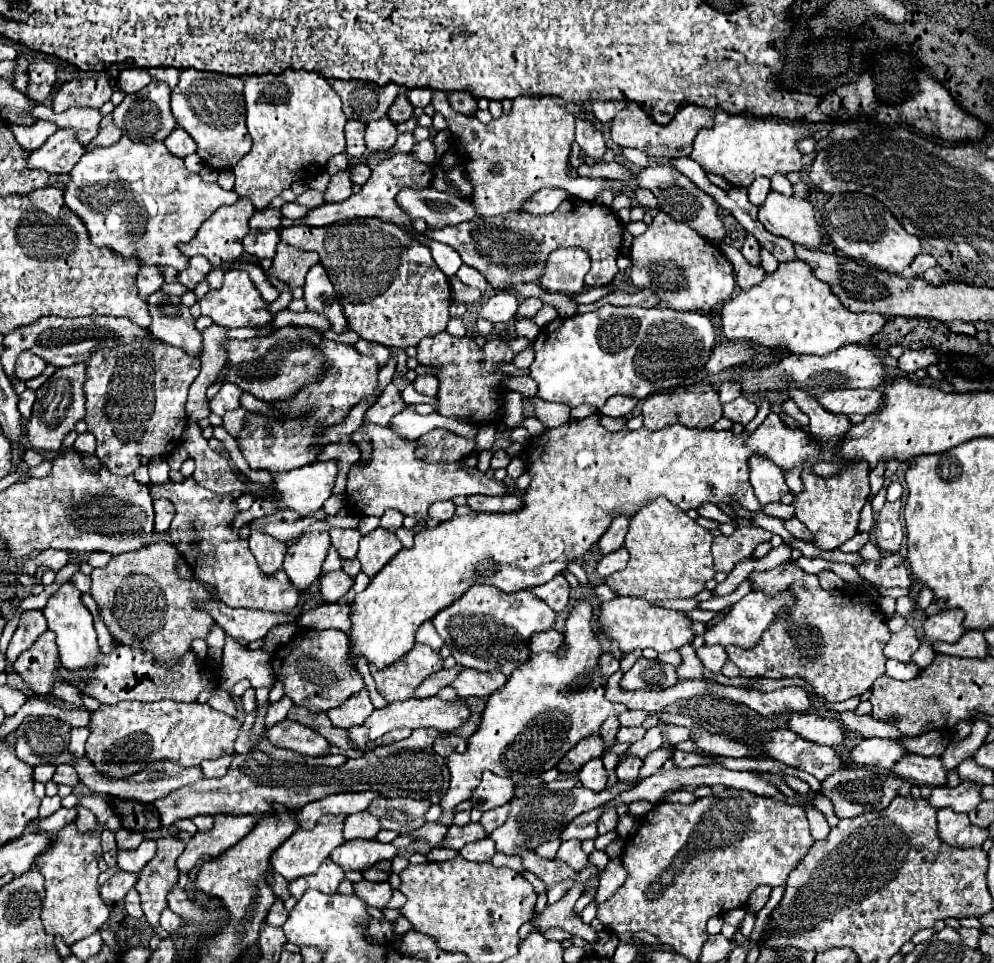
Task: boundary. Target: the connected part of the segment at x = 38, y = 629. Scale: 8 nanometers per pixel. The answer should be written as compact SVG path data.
M32 609L32 611L24 611L20 615L18 627L10 639L8 651L6 651L6 659L8 663L14 663L16 657L26 651L44 631L46 631L46 619L42 617L42 609Z

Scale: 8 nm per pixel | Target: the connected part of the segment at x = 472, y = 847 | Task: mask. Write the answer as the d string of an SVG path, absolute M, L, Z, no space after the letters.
M484 837L482 841L476 843L468 843L460 849L460 855L468 861L490 861L494 857L496 849L494 849L494 841L490 837Z

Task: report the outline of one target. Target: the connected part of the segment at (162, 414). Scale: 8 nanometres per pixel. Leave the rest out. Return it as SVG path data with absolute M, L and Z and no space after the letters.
M148 337L148 339L142 339L142 341L132 341L132 343L126 343L126 345L118 345L118 347L114 347L114 349L98 349L96 353L92 353L90 355L90 359L88 359L88 371L86 371L86 375L88 375L88 379L86 379L86 383L84 383L84 393L86 393L86 425L88 425L88 433L92 433L94 437L96 437L96 455L98 455L98 459L102 461L102 465L106 465L108 469L110 469L110 473L114 473L114 475L122 475L122 477L126 477L126 475L132 475L142 463L140 463L140 459L142 457L148 457L148 459L152 459L152 457L168 457L180 443L180 437L182 437L182 433L184 433L184 427L186 427L186 423L188 423L188 419L186 419L186 413L184 413L184 403L186 403L186 397L188 397L188 389L190 389L190 385L192 385L192 381L196 379L196 375L198 375L198 369L200 369L200 359L198 357L192 357L192 355L188 355L188 353L182 353L182 349L174 349L174 345L166 345L166 343L160 343L160 341L156 341L154 337Z

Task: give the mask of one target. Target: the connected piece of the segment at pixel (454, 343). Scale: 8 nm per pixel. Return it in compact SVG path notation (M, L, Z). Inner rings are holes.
M446 331L438 333L436 337L428 337L428 339L422 339L418 343L418 363L422 365L436 365L440 367L438 371L438 381L440 381L440 391L438 391L438 403L440 403L440 411L442 415L446 417L456 417L456 419L466 419L470 423L500 423L502 417L504 417L504 389L500 389L500 379L504 379L506 375L502 375L502 371L498 371L494 365L500 363L500 361L512 361L514 353L526 349L528 345L528 339L526 337L510 337L510 339L504 339L504 337L488 337L486 339L486 345L484 349L478 349L476 341L470 339L470 337L452 337L448 335Z

